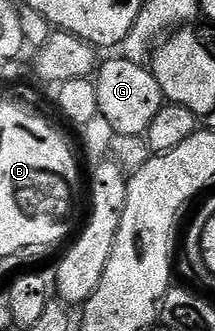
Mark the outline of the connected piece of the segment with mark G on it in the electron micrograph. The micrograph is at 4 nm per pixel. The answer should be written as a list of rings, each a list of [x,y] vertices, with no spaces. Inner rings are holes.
[[[122,58],[107,60],[104,64],[102,61],[93,79],[102,123],[107,123],[116,136],[143,136],[149,122],[157,118],[157,110],[161,110],[165,103],[161,86],[157,86],[157,78],[152,74],[150,67],[137,62],[129,62]]]

